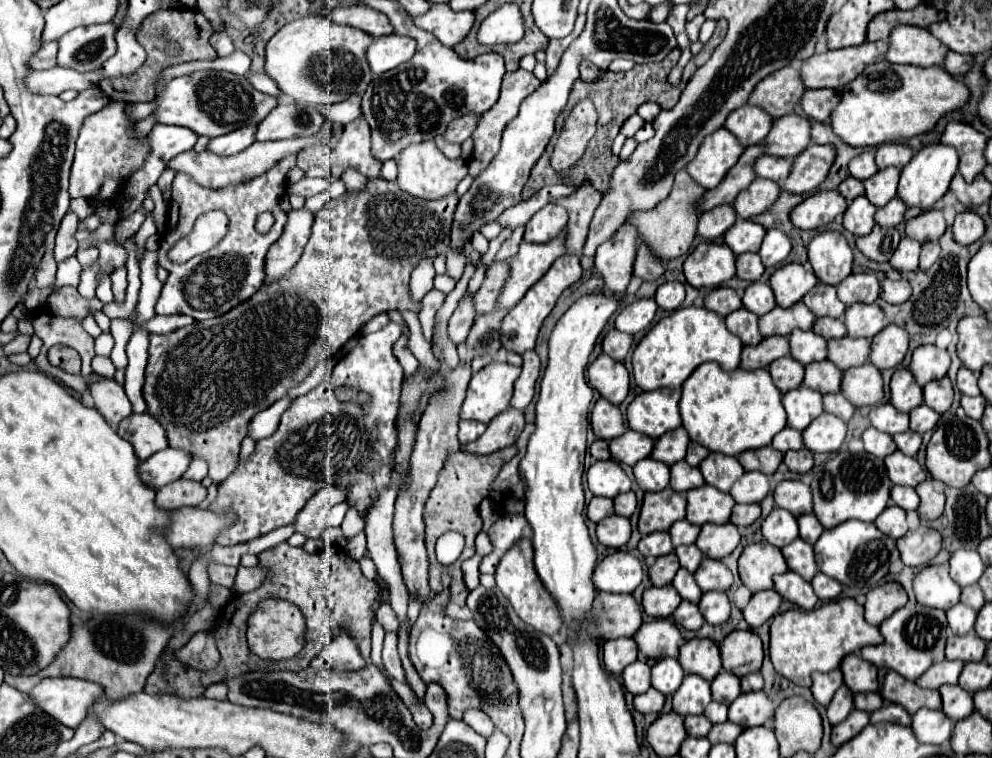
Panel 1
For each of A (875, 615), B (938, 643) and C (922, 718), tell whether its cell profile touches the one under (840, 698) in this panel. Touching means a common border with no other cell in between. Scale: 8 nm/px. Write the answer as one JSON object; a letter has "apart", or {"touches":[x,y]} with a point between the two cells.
{"A":"apart","B":"apart","C":"apart"}

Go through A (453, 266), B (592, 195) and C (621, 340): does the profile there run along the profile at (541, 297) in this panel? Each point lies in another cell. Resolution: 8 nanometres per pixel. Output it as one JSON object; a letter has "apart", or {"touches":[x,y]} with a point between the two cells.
{"A":"apart","B":{"touches":[574,253]},"C":"apart"}

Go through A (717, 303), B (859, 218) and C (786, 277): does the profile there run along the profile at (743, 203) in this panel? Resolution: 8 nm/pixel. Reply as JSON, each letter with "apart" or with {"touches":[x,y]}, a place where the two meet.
{"A":"apart","B":"apart","C":"apart"}

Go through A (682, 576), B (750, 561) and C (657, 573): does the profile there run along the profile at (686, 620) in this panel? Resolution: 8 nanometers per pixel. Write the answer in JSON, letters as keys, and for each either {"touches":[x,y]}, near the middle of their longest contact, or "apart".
{"A":{"touches":[690,601]},"B":"apart","C":"apart"}

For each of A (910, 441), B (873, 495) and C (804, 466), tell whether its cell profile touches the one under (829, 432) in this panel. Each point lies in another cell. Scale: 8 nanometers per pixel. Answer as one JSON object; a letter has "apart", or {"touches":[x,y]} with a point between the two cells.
{"A":"apart","B":{"touches":[836,451]},"C":{"touches":[809,450]}}

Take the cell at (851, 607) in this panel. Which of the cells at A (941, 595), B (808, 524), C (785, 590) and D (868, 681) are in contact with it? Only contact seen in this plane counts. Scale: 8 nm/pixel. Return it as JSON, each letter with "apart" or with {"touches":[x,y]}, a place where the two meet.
{"A":"apart","B":"apart","C":{"touches":[805,609]},"D":{"touches":[846,655]}}

